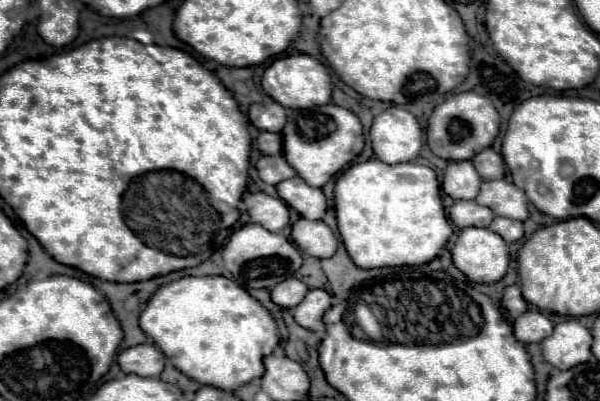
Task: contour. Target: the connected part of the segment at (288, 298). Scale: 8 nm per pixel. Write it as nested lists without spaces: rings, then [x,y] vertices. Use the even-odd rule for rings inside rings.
[[[289,278],[271,290],[271,300],[283,308],[295,308],[307,294],[307,286],[299,278]]]

